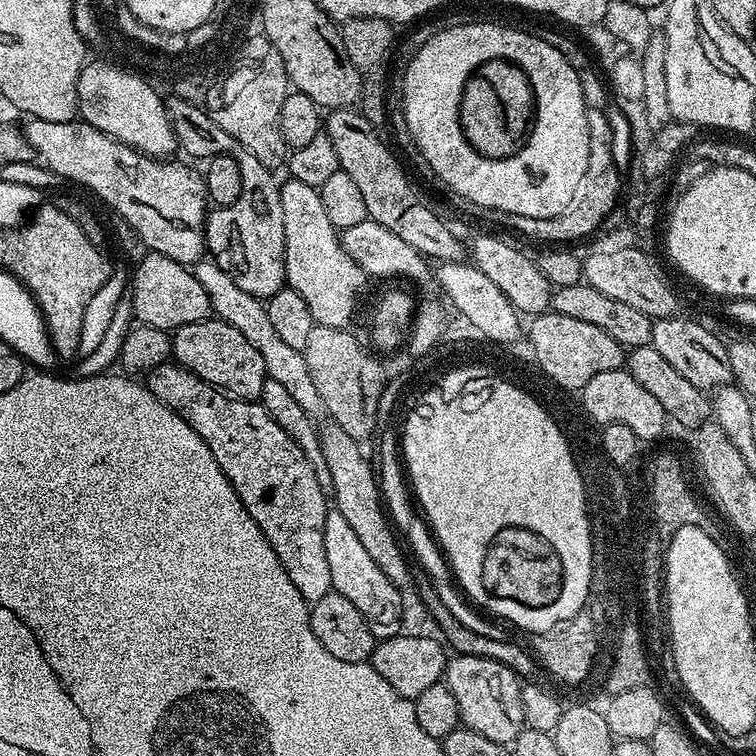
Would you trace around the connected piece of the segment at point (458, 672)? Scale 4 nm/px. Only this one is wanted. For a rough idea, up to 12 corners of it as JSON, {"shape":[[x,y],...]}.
{"shape":[[453,655],[443,683],[463,727],[511,745],[526,725],[521,677]]}

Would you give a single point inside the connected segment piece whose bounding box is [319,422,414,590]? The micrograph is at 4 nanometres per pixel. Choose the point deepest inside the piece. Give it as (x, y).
(357, 492)

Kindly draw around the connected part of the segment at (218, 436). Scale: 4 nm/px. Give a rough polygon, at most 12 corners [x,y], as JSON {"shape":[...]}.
{"shape":[[178,363],[146,386],[210,446],[304,600],[330,500],[263,404]]}

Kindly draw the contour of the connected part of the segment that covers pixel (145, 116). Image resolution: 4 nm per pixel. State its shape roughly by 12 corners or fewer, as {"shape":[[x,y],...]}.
{"shape":[[88,62],[83,123],[147,156],[178,145],[161,93],[135,71]]}

